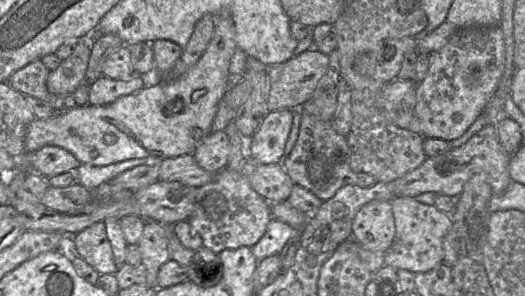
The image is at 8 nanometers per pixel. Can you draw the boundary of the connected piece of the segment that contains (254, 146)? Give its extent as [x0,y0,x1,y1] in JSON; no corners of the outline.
[248,109,292,164]

